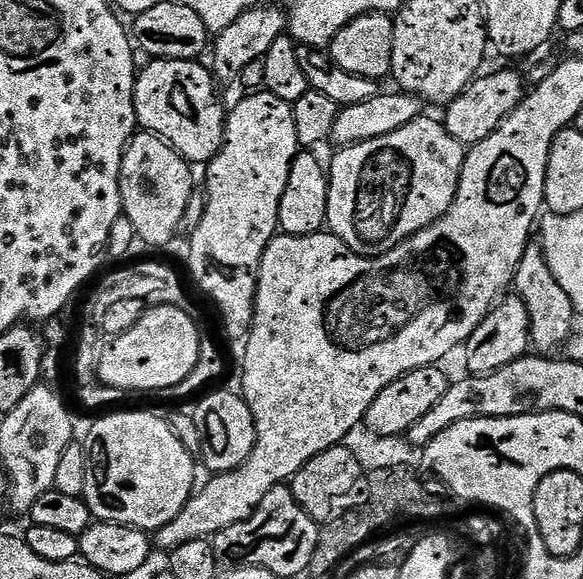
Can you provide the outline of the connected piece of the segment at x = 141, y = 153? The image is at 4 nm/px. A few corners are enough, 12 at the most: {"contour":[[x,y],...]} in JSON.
{"contour":[[152,131],[129,140],[121,205],[161,247],[186,222],[187,160]]}

